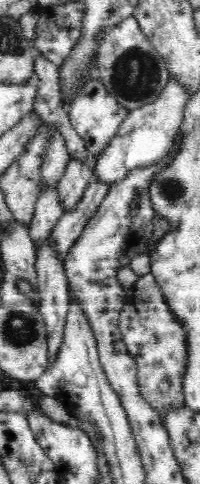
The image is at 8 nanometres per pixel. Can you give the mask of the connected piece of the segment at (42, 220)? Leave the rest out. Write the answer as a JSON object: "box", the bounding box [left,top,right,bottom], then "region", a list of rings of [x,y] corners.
{"box":[29,184,64,252],"region":[[[40,184],[40,196],[35,204],[35,214],[29,224],[29,233],[36,252],[39,252],[43,243],[48,241],[48,236],[51,236],[52,229],[62,214],[64,210],[59,203],[57,188],[54,191],[44,191],[43,184]]]}

